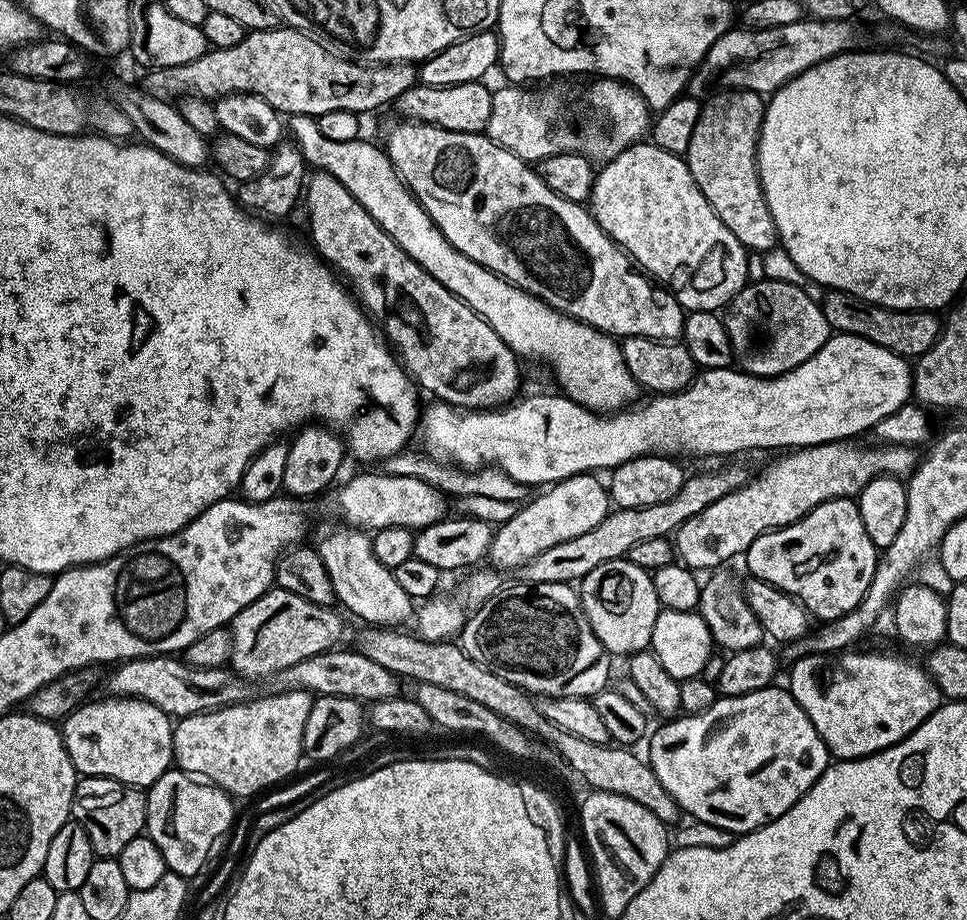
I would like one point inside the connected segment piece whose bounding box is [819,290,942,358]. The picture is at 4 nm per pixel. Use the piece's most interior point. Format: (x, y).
(909, 332)

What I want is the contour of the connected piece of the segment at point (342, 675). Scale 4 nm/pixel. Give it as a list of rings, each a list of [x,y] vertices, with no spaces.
[[[344,646],[322,654],[314,654],[314,658],[306,658],[302,662],[282,670],[274,677],[274,684],[277,689],[289,692],[302,690],[316,696],[345,696],[361,702],[385,700],[401,691],[401,681],[390,670],[378,666],[378,662],[374,662],[374,658],[366,658],[366,654],[362,654],[358,650],[347,652]]]

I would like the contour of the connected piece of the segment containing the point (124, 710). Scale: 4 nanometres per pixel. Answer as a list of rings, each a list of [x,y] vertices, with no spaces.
[[[118,696],[115,698],[107,698],[108,700],[89,699],[87,702],[68,713],[62,721],[62,735],[64,737],[64,745],[66,746],[66,754],[70,758],[70,762],[76,767],[77,773],[81,777],[85,776],[105,776],[111,780],[117,780],[123,784],[129,784],[131,788],[147,790],[151,788],[154,782],[158,782],[158,778],[162,778],[162,774],[169,771],[173,767],[174,757],[172,754],[172,730],[173,721],[162,710],[158,710],[158,706],[154,706],[145,700],[136,700],[132,696]]]

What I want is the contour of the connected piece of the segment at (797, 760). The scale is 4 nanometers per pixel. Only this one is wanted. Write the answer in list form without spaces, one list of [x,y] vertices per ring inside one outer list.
[[[784,686],[754,690],[750,694],[742,694],[741,696],[720,696],[714,702],[714,706],[710,706],[710,710],[693,716],[677,715],[675,718],[664,722],[664,725],[655,732],[656,729],[647,741],[649,744],[646,759],[651,764],[654,774],[658,774],[658,782],[662,782],[662,786],[666,786],[666,790],[670,790],[674,802],[678,802],[678,806],[687,815],[689,812],[689,817],[692,820],[701,820],[710,826],[718,826],[733,834],[752,832],[764,824],[769,824],[771,820],[776,820],[782,814],[786,814],[786,810],[790,810],[790,806],[794,806],[794,802],[798,802],[810,790],[810,786],[814,786],[816,779],[826,771],[830,763],[830,753],[822,742],[818,730],[814,730],[814,722],[810,722],[810,718],[806,718],[802,706],[798,706],[798,702]]]

